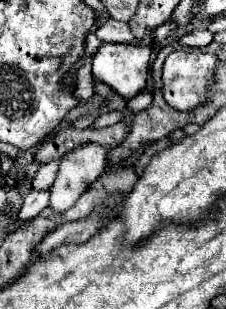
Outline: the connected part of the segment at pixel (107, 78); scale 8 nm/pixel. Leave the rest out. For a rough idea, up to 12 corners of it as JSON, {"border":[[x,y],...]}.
{"border":[[159,26],[153,44],[101,44],[93,76],[125,100],[145,88],[153,46],[177,29]]}

